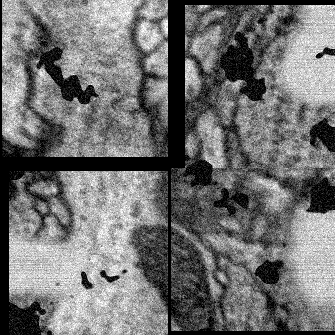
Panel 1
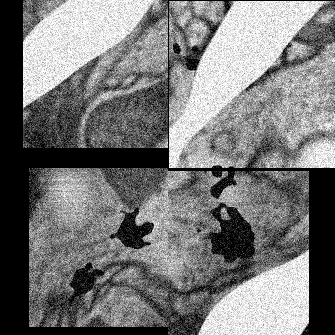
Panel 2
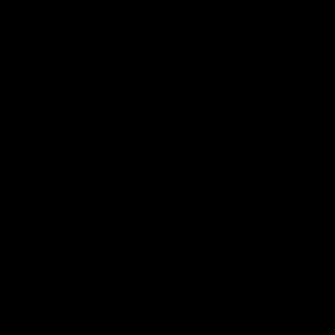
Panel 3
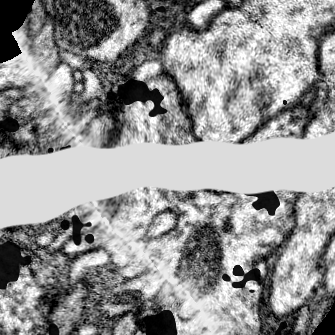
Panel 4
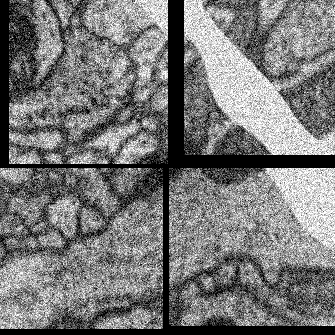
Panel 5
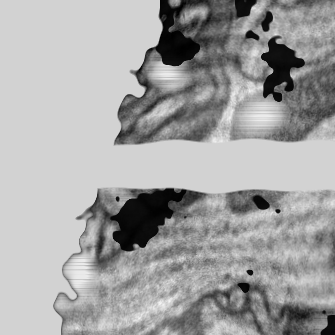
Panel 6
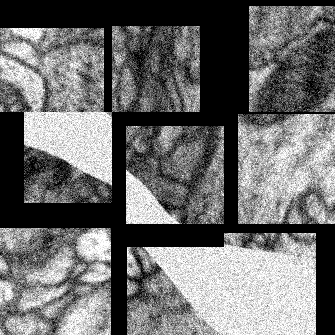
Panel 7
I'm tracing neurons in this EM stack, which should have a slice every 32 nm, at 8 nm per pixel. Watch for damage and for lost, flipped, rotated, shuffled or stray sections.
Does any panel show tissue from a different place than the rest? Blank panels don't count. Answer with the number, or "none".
4

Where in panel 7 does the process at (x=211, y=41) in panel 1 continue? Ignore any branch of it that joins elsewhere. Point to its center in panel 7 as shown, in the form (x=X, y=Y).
(x=53, y=272)

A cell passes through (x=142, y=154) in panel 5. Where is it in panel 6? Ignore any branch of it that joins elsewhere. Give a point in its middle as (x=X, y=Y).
(x=167, y=107)

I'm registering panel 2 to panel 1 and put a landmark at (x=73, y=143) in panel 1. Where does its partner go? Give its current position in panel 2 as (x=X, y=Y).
(x=63, y=273)

